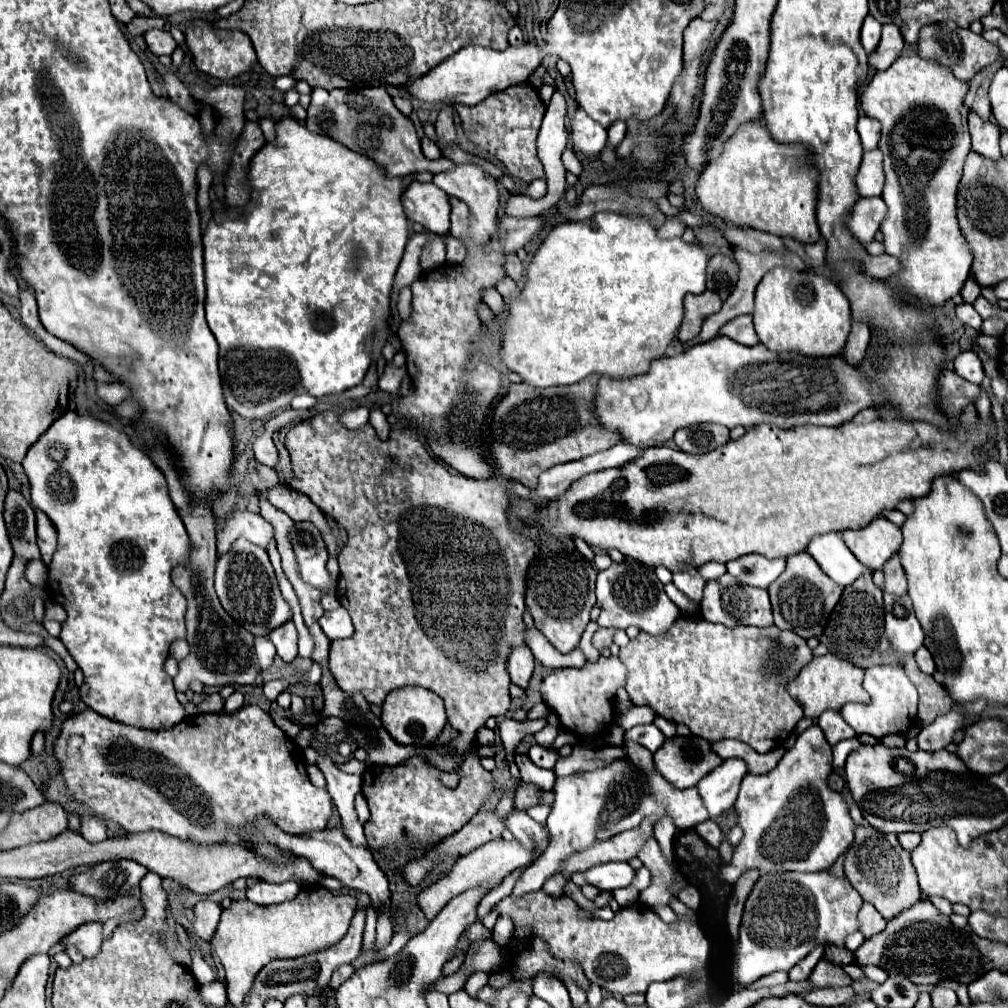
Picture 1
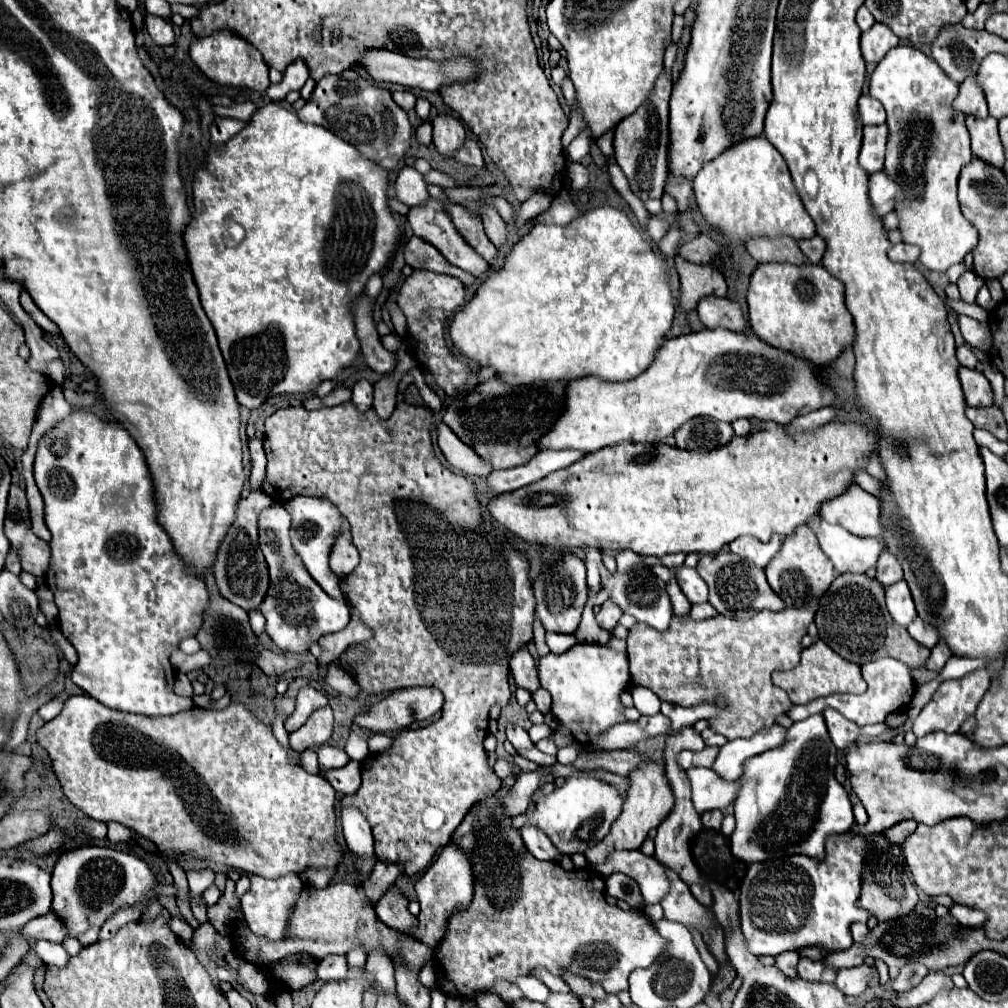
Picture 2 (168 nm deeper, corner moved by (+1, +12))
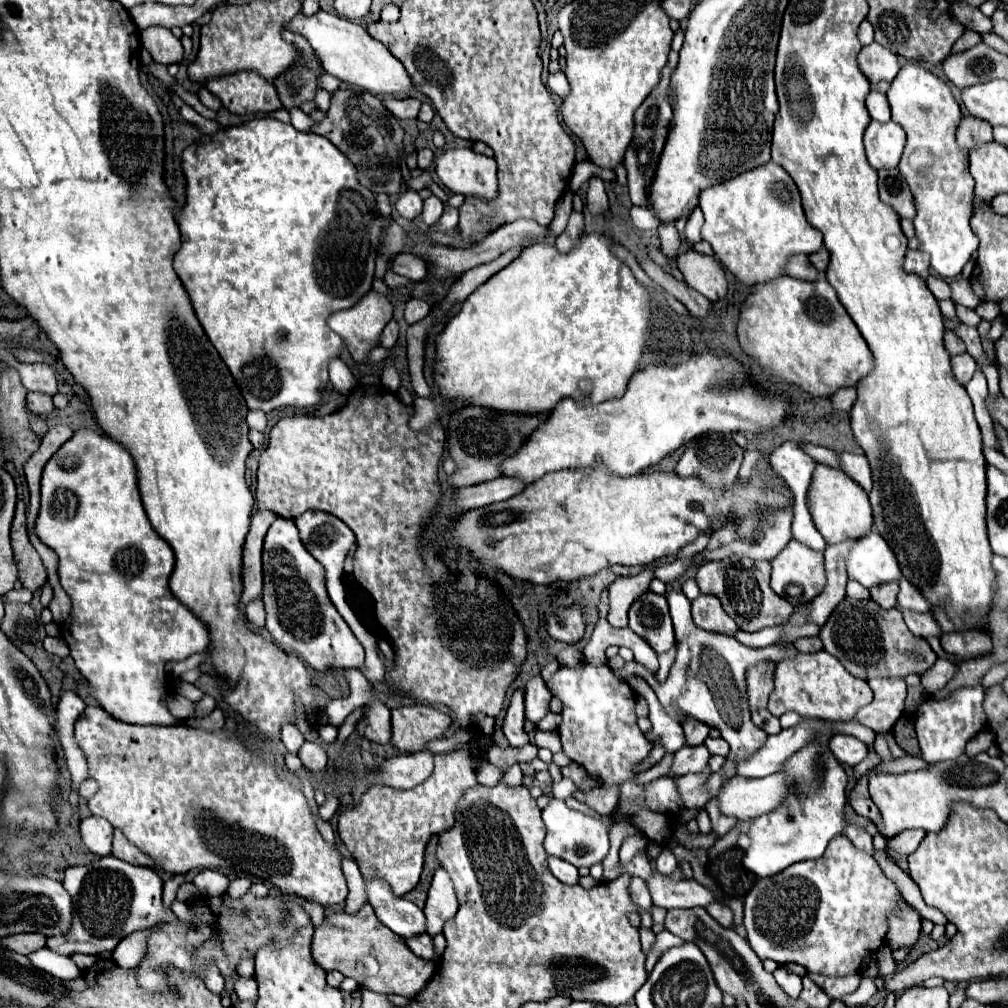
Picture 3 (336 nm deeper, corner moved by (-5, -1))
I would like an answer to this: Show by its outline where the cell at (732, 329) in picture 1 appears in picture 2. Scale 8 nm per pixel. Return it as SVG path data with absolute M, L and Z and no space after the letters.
M705 297L697 305L699 319L705 327L725 327L731 331L745 331L747 321L743 317L743 311L739 303L729 301L729 299L719 299L719 297Z

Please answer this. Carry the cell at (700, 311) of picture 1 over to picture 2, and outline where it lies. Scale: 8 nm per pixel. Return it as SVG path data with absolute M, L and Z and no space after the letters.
M677 255L675 267L681 277L679 305L685 313L695 311L699 299L703 297L709 297L709 295L725 297L727 295L727 285L725 285L723 275L711 265L695 265Z

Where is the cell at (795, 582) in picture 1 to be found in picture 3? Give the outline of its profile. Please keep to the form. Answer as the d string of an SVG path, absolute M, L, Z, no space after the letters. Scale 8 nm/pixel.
M791 540L787 548L771 562L771 588L777 596L789 600L793 606L805 604L813 600L825 588L825 568L823 568L823 552L815 552L805 544Z

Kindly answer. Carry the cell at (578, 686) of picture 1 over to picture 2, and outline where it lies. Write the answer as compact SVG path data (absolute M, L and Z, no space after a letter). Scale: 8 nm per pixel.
M577 643L561 655L549 653L539 661L539 681L553 697L553 717L557 717L581 745L625 721L619 695L629 687L629 661L621 651L597 643Z

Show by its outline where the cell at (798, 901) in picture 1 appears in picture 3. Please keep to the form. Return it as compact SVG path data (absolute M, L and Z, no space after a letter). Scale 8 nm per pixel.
M839 834L829 842L819 860L797 862L771 878L761 878L745 898L743 924L747 928L747 942L761 960L775 958L777 964L795 962L807 968L807 972L823 976L849 976L851 972L859 974L863 970L863 958L875 954L885 942L889 916L899 908L899 900L901 892L883 874L879 864Z

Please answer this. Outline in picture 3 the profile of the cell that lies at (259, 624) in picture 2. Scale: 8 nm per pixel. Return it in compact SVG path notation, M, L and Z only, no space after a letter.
M261 598L259 600L251 600L251 604L245 606L245 614L247 614L247 620L253 626L257 626L257 628L265 626L265 608L263 608L263 600Z

